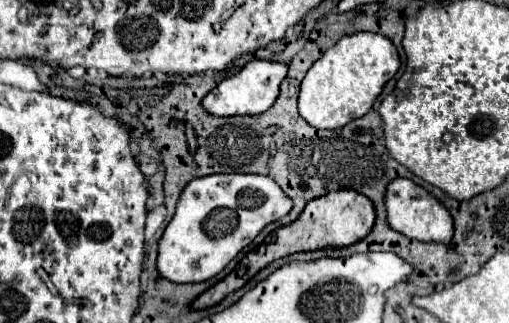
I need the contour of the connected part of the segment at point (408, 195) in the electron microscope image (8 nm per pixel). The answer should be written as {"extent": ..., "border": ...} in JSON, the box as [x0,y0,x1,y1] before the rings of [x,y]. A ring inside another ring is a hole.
{"extent":[385,179,453,243],"border":[[[395,179],[385,193],[387,205],[387,221],[391,229],[403,233],[409,239],[417,241],[435,241],[435,243],[449,243],[453,235],[453,219],[451,213],[421,185],[413,183],[411,179]]]}

